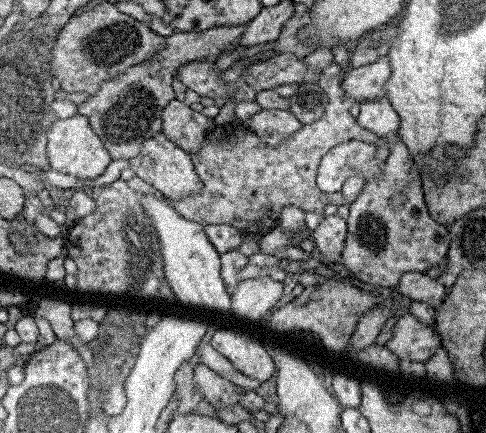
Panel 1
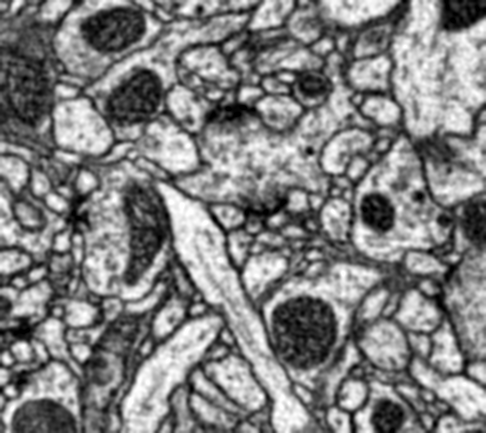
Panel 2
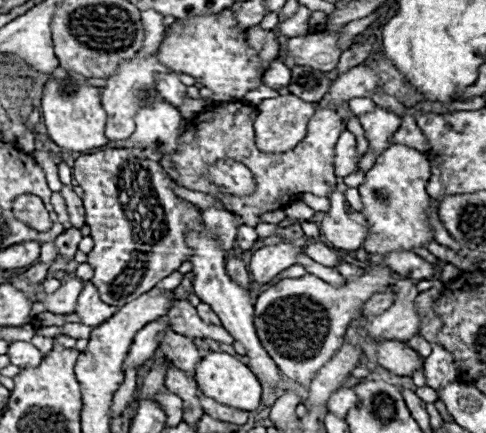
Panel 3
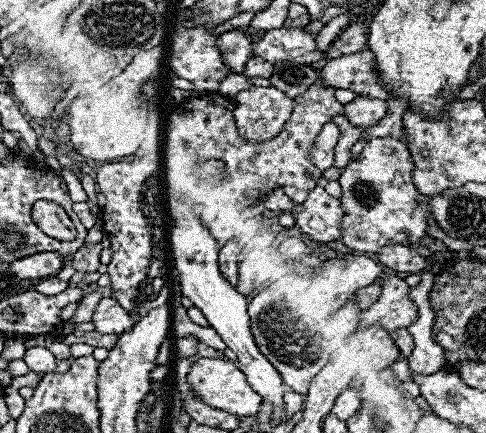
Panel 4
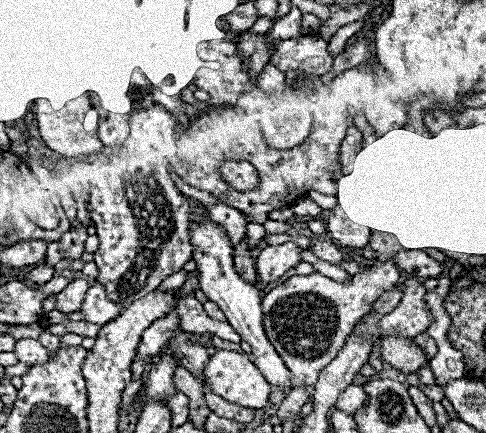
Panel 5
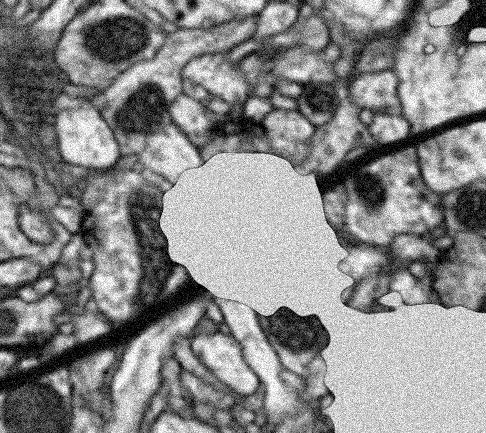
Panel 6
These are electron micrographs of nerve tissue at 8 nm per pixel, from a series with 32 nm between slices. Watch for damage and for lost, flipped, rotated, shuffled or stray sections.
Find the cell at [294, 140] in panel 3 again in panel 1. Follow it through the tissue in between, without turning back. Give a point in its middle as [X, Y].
[274, 128]

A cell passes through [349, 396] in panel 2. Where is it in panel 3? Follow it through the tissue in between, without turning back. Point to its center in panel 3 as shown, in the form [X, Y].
[338, 404]

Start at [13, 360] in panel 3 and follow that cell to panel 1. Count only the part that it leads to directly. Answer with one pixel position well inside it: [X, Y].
[26, 328]

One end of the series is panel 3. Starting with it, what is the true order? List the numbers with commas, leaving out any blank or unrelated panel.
3, 5, 4, 6, 2, 1

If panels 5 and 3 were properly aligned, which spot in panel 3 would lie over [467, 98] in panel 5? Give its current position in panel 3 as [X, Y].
[460, 101]

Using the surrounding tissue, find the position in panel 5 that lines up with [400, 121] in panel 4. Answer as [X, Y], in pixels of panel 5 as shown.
[422, 125]

